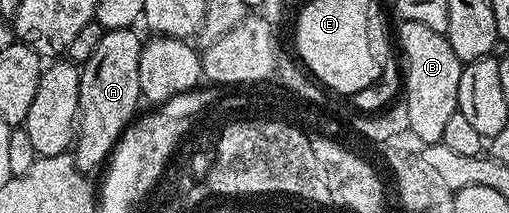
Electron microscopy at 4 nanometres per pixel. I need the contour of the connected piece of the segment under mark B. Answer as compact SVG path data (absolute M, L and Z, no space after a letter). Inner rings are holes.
M402 21L399 28L399 48L403 51L403 72L407 77L403 84L407 87L405 101L409 110L410 135L415 135L420 140L420 145L440 143L445 134L445 126L449 118L453 118L459 106L457 98L457 86L461 86L461 74L464 63L453 54L453 46L449 46L446 35L437 30L429 30L429 26L421 26L421 22Z

